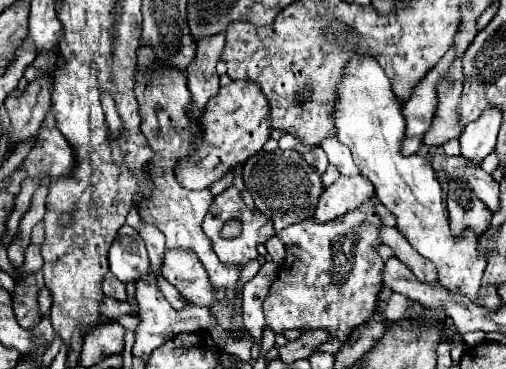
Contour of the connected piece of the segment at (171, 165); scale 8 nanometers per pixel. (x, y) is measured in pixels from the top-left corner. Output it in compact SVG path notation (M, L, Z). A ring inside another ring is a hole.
M141 46L139 48L139 72L135 76L135 96L141 104L141 116L143 116L143 124L141 130L153 150L153 158L147 164L147 172L151 176L153 182L153 190L149 194L149 198L145 200L137 200L139 206L139 214L145 222L157 226L165 238L167 238L167 248L191 248L197 258L201 260L201 264L205 266L209 280L213 286L227 286L227 296L229 300L223 304L213 304L211 306L211 314L215 316L217 324L221 328L229 328L231 320L233 320L233 302L235 302L235 286L241 274L241 268L237 266L221 266L219 258L213 254L211 242L209 238L205 238L201 222L209 210L209 204L213 202L213 196L207 190L201 192L193 192L193 190L185 190L183 186L179 186L179 182L175 180L175 164L181 158L187 158L193 150L193 136L199 134L199 126L197 120L191 120L185 116L185 106L189 104L189 90L187 90L187 82L185 82L185 72L177 70L177 68L167 68L155 62L155 54L149 46Z

